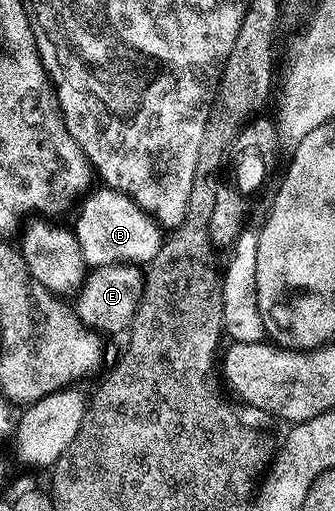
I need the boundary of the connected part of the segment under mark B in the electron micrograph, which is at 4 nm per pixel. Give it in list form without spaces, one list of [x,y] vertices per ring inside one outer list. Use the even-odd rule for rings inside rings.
[[[93,188],[84,195],[85,203],[78,205],[77,219],[71,222],[73,234],[77,237],[83,252],[86,267],[106,266],[116,262],[148,264],[159,252],[163,241],[162,227],[135,200],[123,192],[108,188]]]

